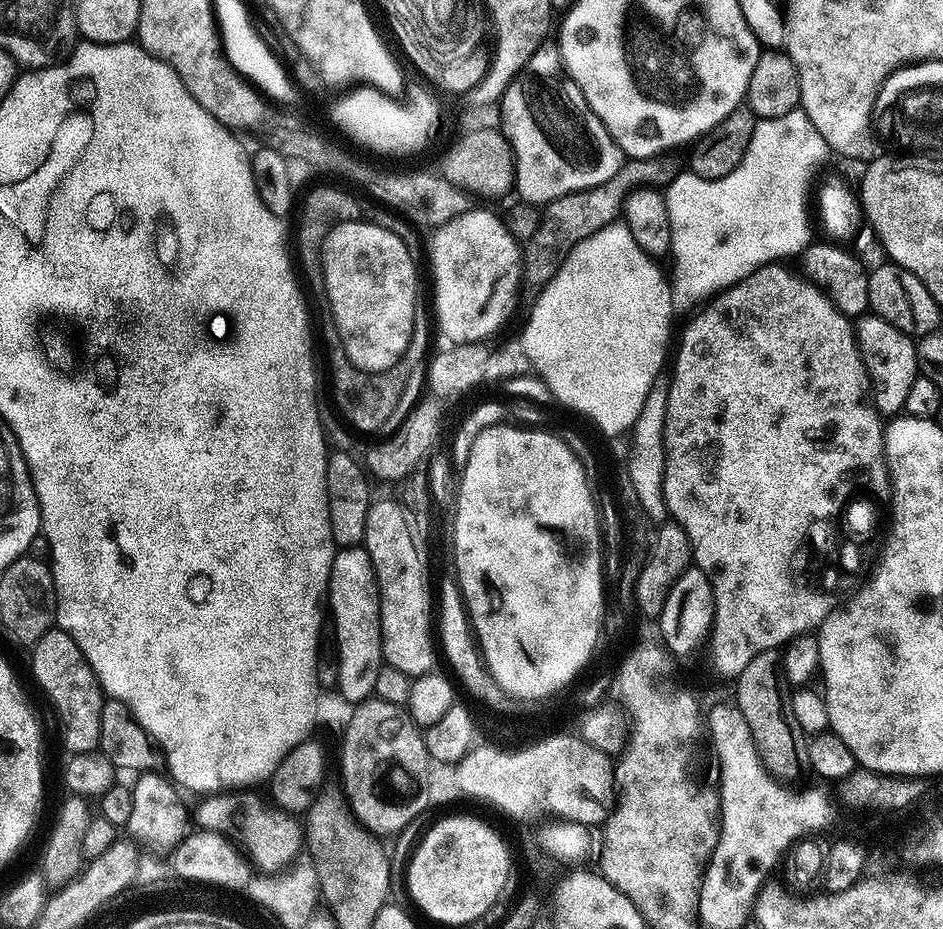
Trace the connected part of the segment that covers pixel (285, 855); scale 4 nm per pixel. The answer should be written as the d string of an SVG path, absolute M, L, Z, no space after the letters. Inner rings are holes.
M229 790L227 792L213 792L205 795L204 800L197 806L196 812L194 808L194 824L197 829L206 832L216 832L216 826L220 826L220 818L222 818L222 826L226 826L230 822L228 816L234 816L236 826L242 830L240 834L246 834L244 840L248 842L247 846L252 846L254 850L258 850L258 858L260 860L285 860L289 866L297 863L296 855L303 849L306 844L306 832L293 813L287 812L286 809L280 808L267 795L259 796L256 790ZM238 808L248 808L246 814L244 810ZM262 852L262 854L260 854Z

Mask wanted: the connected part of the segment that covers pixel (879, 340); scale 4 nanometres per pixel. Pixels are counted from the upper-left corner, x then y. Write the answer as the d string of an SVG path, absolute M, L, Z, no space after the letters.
M865 314L855 321L856 341L872 380L872 399L876 411L892 418L904 412L906 393L916 381L920 371L916 361L916 340L906 335L898 326L890 326L886 318L875 314Z

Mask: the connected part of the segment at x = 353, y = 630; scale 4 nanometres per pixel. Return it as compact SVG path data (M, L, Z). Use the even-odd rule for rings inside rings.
M363 546L337 551L328 579L326 604L330 609L330 628L332 624L333 630L336 631L336 688L342 699L349 700L349 705L355 706L373 695L378 672L385 665L380 629L380 591L376 585L376 571L370 562L370 554Z

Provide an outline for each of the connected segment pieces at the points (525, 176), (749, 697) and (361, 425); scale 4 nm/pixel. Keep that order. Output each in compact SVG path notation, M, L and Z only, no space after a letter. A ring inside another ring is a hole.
M545 42L538 46L538 50L534 50L523 72L512 79L510 86L500 97L499 108L498 124L510 142L516 159L514 192L515 195L520 195L517 197L525 204L547 206L571 192L581 192L602 182L610 182L610 178L618 174L620 165L625 163L624 153L620 151L614 138L610 138L606 126L594 115L590 106L584 103L584 96L573 80L566 78L558 63L558 48L555 43Z
M781 649L762 650L762 654L754 657L750 666L746 666L746 670L740 672L735 684L735 705L740 710L742 723L750 726L758 754L769 772L777 778L798 775L800 764L802 768L802 762L808 758L809 737L804 735L802 726L798 726L798 718L794 718L794 688L784 673Z
M424 328L414 333L416 340L410 338L409 342L412 352L406 352L408 356L402 354L400 361L385 372L364 372L350 363L348 356L340 356L340 352L336 352L336 368L330 372L332 392L336 395L335 407L357 433L373 432L376 438L390 436L400 430L416 408L425 381L420 376L420 368L428 371L430 350L424 346Z

